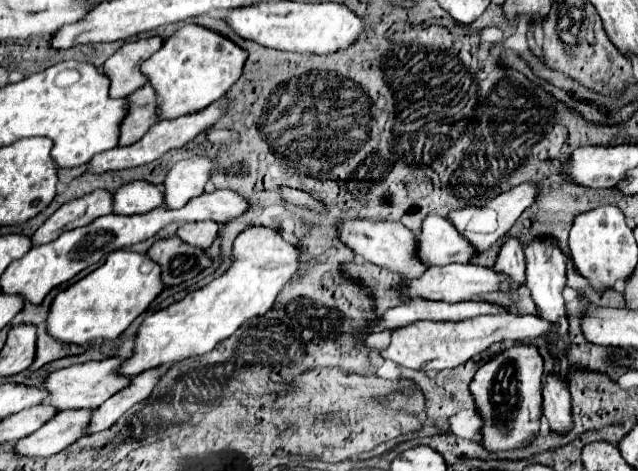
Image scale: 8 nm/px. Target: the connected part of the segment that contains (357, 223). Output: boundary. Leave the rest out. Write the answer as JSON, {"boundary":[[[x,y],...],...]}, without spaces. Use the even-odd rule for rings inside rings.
{"boundary":[[[351,219],[341,225],[341,241],[351,247],[365,261],[375,263],[387,271],[393,271],[407,279],[417,279],[427,271],[427,265],[417,253],[417,237],[401,223],[391,221],[371,221],[371,219]]]}

